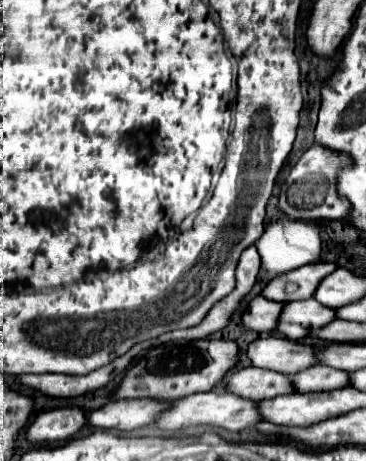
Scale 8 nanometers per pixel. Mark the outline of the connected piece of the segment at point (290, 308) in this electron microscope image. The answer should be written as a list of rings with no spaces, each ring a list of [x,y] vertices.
[[[314,298],[286,302],[280,316],[276,332],[286,336],[290,342],[298,342],[312,328],[320,328],[334,318],[334,310],[318,304]]]

